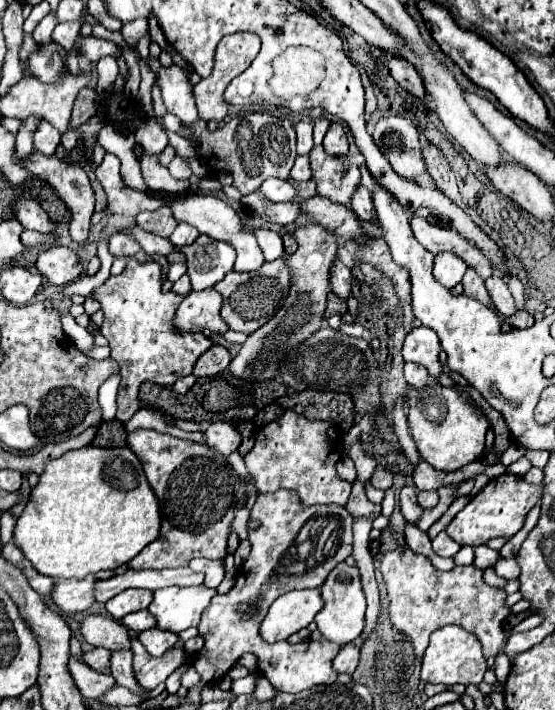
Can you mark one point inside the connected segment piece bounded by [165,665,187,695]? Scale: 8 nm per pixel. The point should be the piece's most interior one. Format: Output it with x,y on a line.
172,684

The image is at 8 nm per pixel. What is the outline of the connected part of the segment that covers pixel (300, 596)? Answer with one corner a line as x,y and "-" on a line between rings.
299,589
277,597
261,623
261,637
267,643
283,641
305,629
321,611
323,599
319,589

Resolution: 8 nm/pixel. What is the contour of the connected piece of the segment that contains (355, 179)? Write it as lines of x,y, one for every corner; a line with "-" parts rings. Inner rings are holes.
317,145
309,153
309,161
317,193
349,207
349,199
361,181
359,169
349,161
349,157
331,157
321,145

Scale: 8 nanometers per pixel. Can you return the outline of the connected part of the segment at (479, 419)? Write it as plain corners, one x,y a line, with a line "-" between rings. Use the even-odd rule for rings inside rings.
429,383
419,389
417,397
409,397
409,433
417,445
423,461
437,471
457,471
463,465
481,459
485,447
485,433
489,431
487,417
469,403
467,391
459,387
443,387

